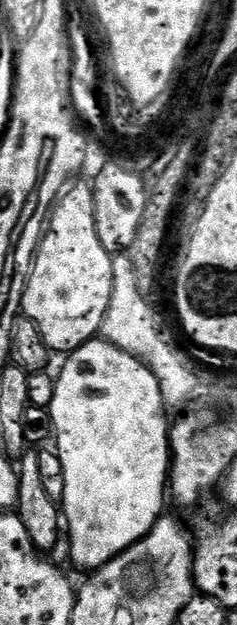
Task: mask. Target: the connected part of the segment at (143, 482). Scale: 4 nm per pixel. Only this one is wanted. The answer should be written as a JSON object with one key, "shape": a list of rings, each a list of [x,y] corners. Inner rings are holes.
{"shape":[[[94,337],[84,343],[79,349],[68,352],[65,364],[61,367],[61,376],[58,374],[55,379],[55,397],[47,408],[47,415],[53,422],[53,431],[57,434],[55,450],[59,461],[63,461],[63,477],[67,480],[65,492],[61,498],[63,504],[63,523],[69,527],[69,555],[77,567],[86,567],[86,572],[92,573],[102,567],[107,561],[111,561],[119,553],[126,551],[132,543],[138,543],[162,518],[167,503],[167,484],[171,470],[171,456],[169,454],[169,428],[171,419],[165,416],[167,404],[163,393],[159,389],[159,381],[155,373],[141,359],[136,359],[131,353],[119,349],[113,343],[109,343],[104,337]]]}

